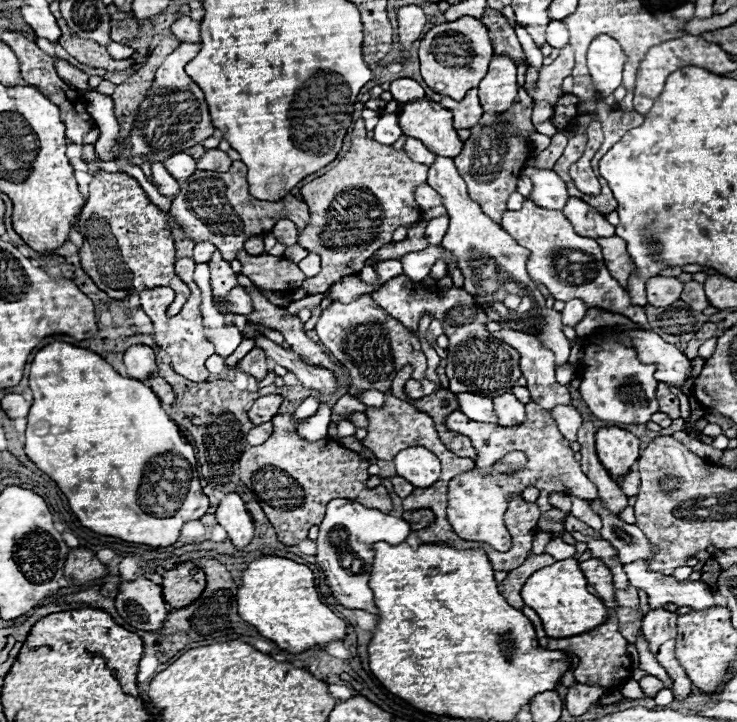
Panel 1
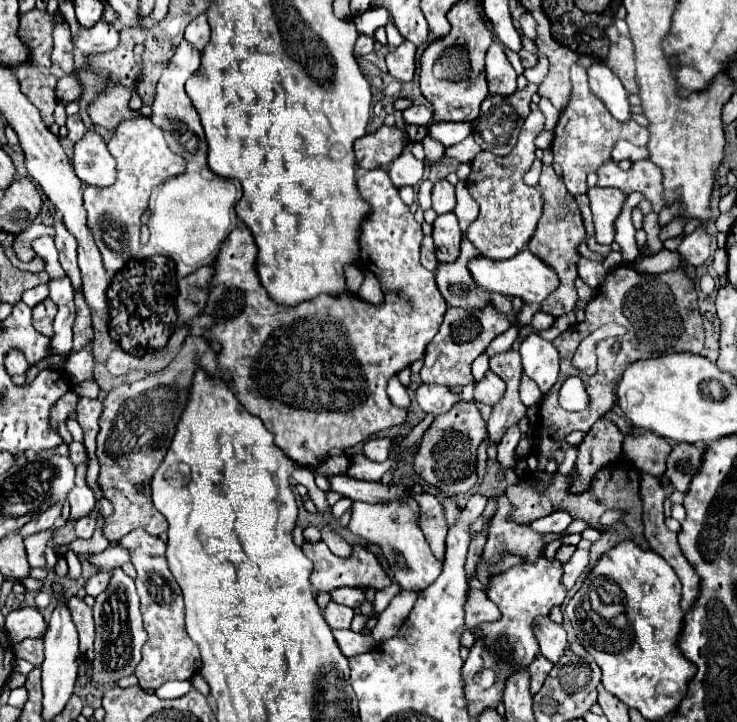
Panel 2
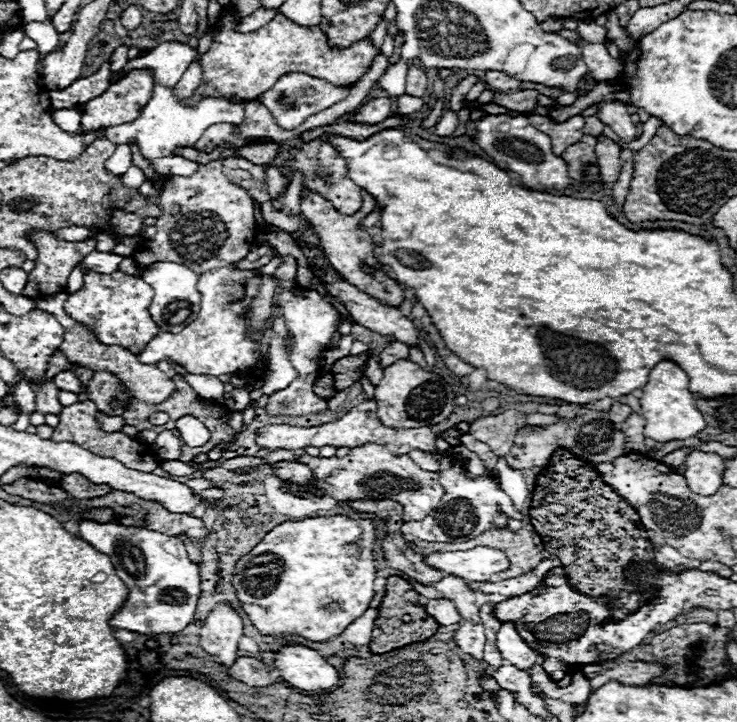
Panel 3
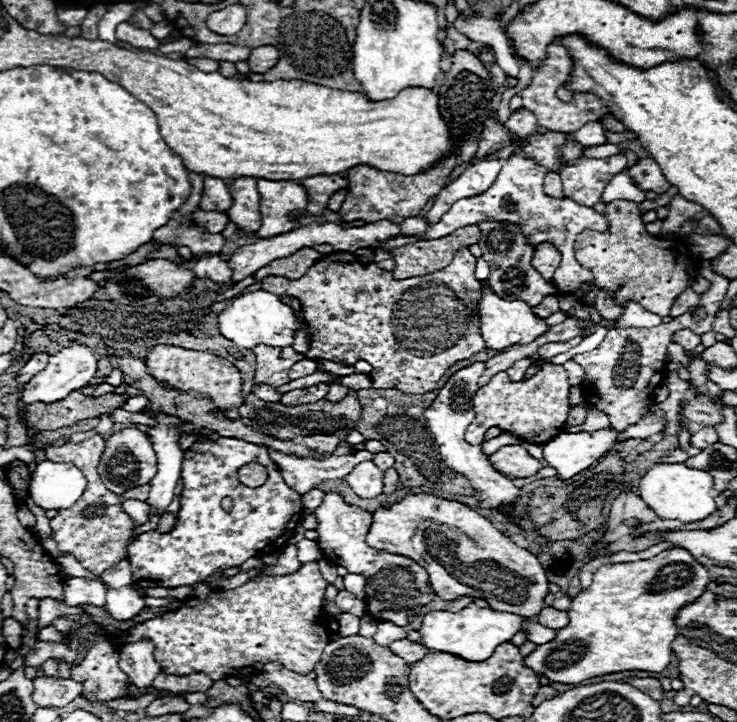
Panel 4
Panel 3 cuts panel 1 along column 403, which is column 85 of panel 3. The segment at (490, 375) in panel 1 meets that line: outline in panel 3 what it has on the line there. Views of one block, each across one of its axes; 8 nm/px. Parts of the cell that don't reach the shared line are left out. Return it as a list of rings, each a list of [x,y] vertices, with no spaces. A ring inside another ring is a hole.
[[[82,286],[66,300],[66,312],[74,320],[92,326],[102,344],[118,344],[132,354],[140,354],[144,346],[160,332],[152,320],[148,306],[154,296],[150,286]]]

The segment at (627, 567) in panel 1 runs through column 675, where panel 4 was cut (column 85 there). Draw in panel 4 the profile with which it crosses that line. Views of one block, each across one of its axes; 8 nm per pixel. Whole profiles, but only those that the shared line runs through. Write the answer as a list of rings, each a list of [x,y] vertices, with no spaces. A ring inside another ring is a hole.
[[[70,578],[64,582],[64,604],[80,606],[90,604],[104,608],[106,604],[108,586],[100,580],[86,580],[86,578]]]

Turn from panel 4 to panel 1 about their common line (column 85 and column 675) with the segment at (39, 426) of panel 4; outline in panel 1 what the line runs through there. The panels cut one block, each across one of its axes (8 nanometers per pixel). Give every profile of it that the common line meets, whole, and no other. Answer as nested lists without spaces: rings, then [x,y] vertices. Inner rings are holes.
[[[658,384],[658,390],[656,390],[656,398],[658,398],[658,404],[660,404],[660,412],[668,414],[672,420],[674,418],[680,418],[680,410],[678,410],[678,396],[670,392],[670,388],[666,384]]]

